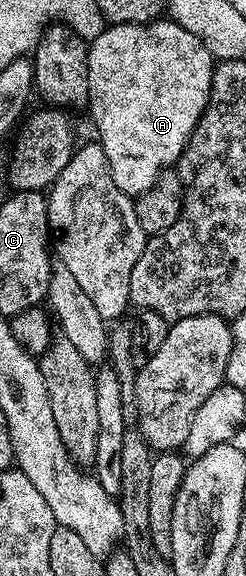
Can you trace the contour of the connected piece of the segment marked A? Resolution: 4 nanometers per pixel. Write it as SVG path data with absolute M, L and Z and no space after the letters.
M153 18L148 22L129 24L110 23L93 37L88 50L87 112L93 115L93 124L97 127L96 139L103 154L107 154L113 181L128 196L136 198L153 185L158 173L166 166L176 165L181 157L189 135L195 130L209 102L215 57L204 42L195 38L195 34L183 30L183 26L168 18Z

